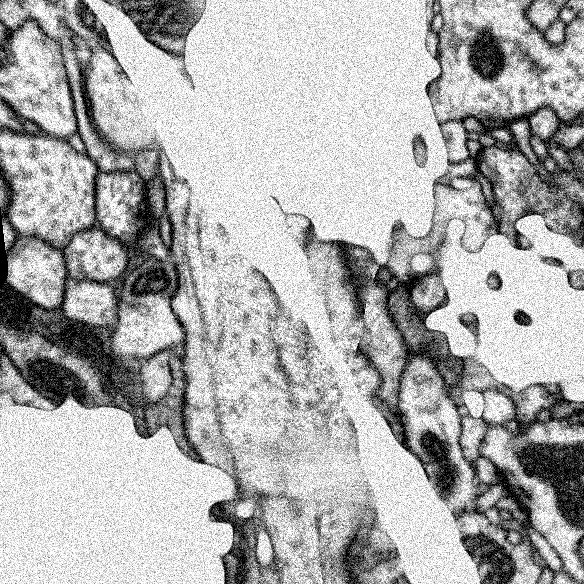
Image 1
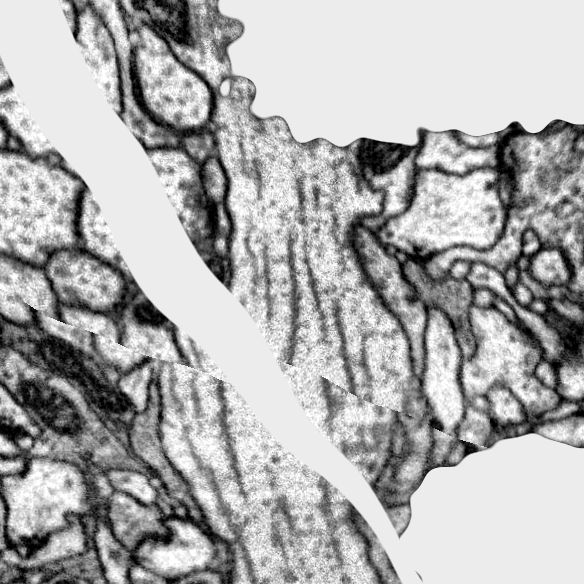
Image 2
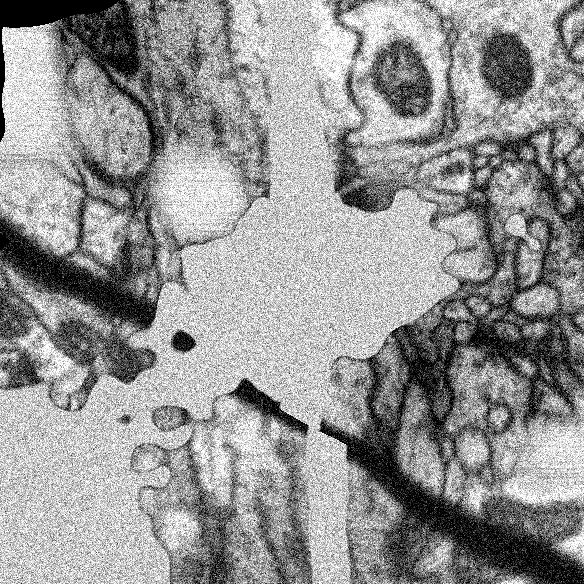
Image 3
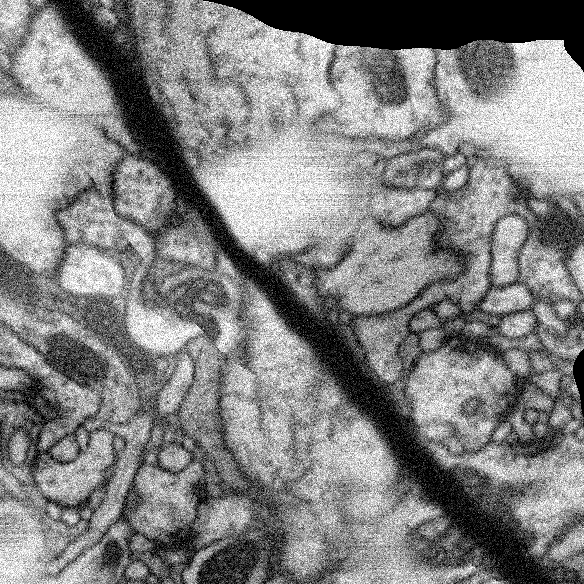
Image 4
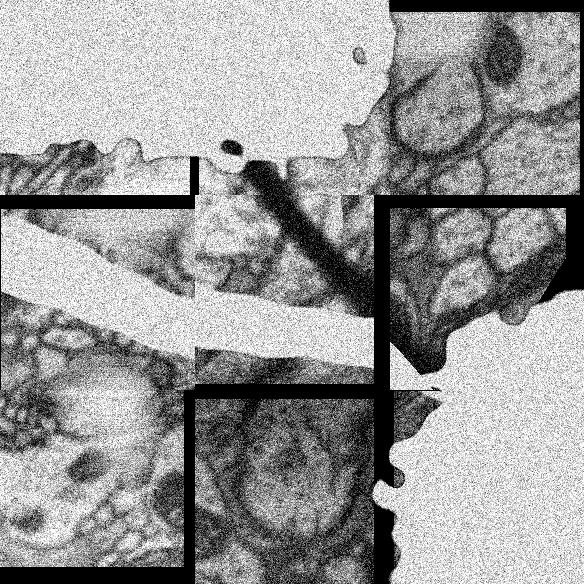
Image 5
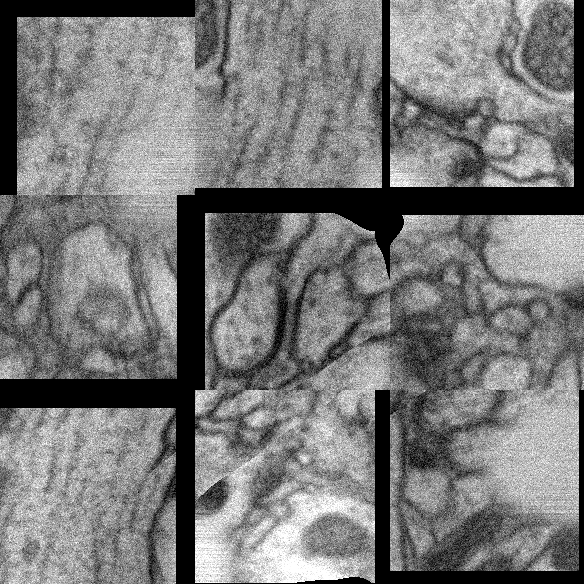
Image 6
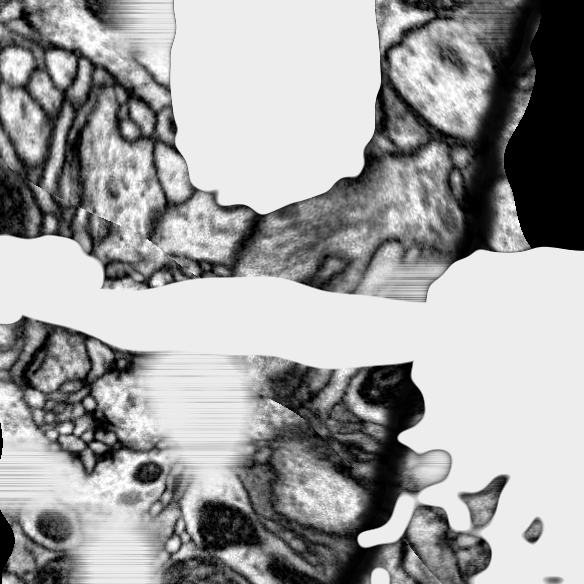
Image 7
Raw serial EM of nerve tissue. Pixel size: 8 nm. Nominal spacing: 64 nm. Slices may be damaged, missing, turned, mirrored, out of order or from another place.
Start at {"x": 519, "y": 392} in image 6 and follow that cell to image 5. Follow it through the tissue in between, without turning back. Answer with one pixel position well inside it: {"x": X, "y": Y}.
{"x": 529, "y": 163}

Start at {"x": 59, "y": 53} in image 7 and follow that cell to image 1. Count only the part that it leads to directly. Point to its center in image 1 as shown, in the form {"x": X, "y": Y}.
{"x": 543, "y": 124}

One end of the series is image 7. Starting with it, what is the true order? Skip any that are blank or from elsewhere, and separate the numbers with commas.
7, 5, 4, 3, 1, 2, 6

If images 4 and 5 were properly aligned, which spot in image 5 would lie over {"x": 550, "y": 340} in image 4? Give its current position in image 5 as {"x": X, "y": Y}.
{"x": 18, "y": 377}

